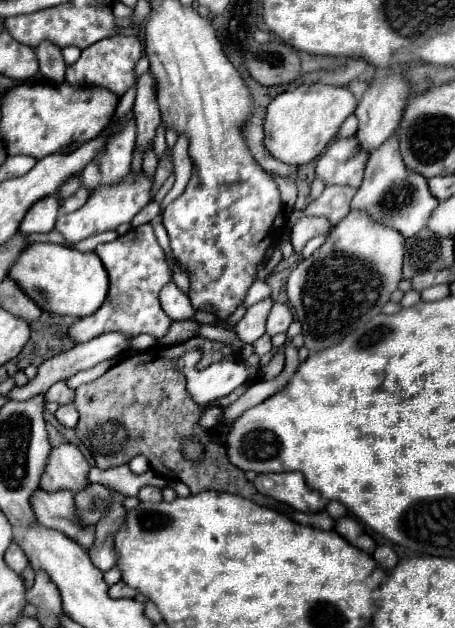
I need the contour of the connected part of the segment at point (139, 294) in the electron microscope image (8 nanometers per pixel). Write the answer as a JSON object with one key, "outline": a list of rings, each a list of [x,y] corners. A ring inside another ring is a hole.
{"outline":[[[144,224],[140,228],[132,228],[124,236],[118,236],[112,242],[100,244],[96,248],[96,254],[100,256],[104,268],[108,270],[110,278],[110,290],[106,302],[96,310],[92,316],[80,318],[76,322],[68,336],[74,342],[88,342],[94,336],[100,336],[104,332],[128,332],[128,336],[138,334],[152,334],[156,338],[162,338],[170,326],[170,318],[164,316],[164,310],[160,308],[158,294],[160,290],[172,282],[172,268],[166,262],[166,256],[162,248],[156,242],[154,230],[150,224]]]}

